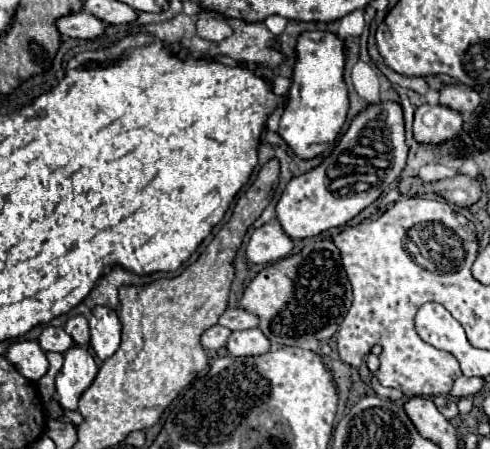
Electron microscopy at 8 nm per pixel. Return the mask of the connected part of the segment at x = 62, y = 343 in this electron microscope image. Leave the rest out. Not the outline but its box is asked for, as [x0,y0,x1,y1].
[39,326,73,352]

